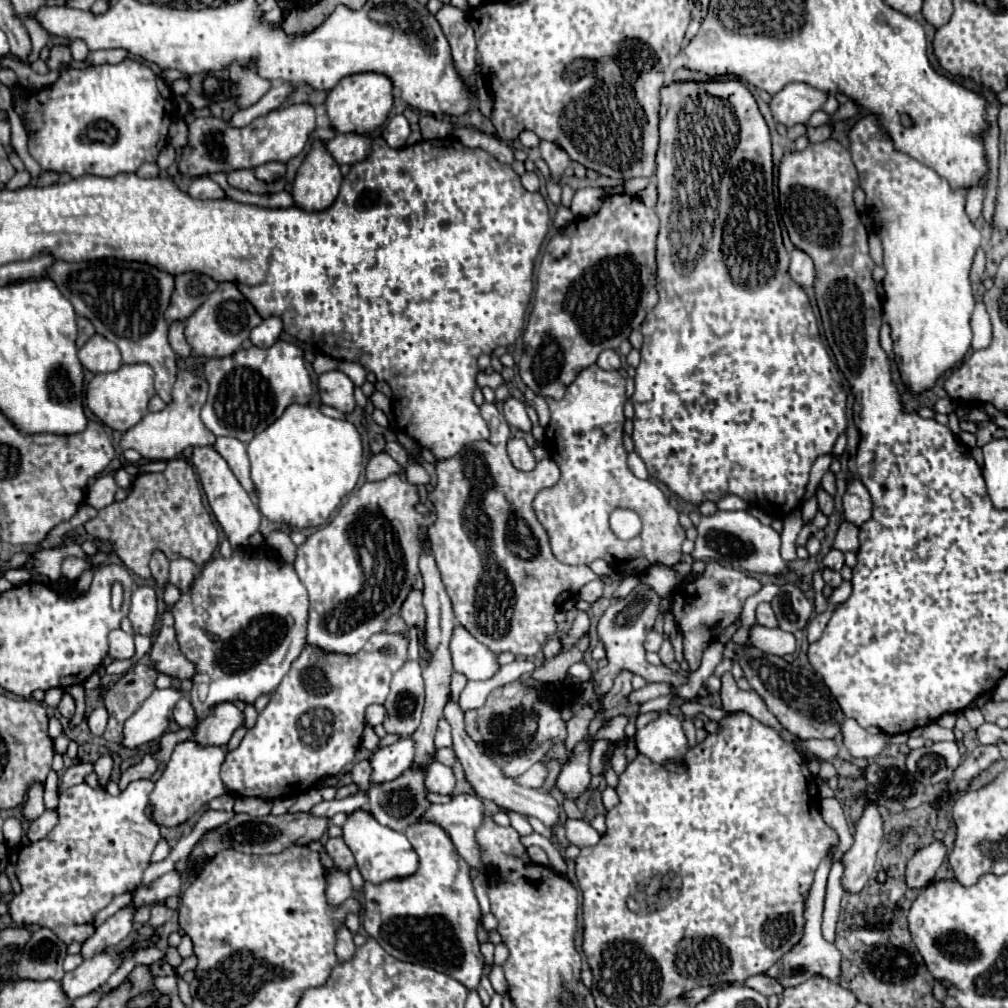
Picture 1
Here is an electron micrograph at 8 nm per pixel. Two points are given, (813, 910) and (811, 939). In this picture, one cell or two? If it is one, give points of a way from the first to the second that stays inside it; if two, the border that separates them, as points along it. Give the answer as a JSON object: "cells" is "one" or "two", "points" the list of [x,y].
{"cells":"one","points":[[812,925]]}

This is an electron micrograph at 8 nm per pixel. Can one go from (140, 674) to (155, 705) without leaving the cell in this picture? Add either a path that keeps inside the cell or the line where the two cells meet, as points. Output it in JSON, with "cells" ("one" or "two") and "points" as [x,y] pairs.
{"cells":"two","points":[[121,745],[125,740],[123,729],[125,728],[126,720],[129,720],[130,716],[133,716],[142,707],[142,704],[157,687]]}

